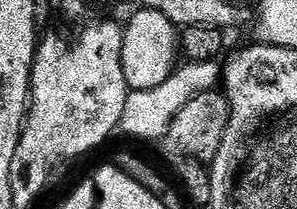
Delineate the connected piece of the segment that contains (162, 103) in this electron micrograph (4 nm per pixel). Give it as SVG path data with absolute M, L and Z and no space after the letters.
M186 62L175 67L173 74L160 86L152 90L131 91L126 98L124 106L124 118L120 125L121 131L127 132L130 136L135 136L138 140L161 141L165 136L172 118L192 102L200 94L217 89L220 84L220 68L215 62Z

